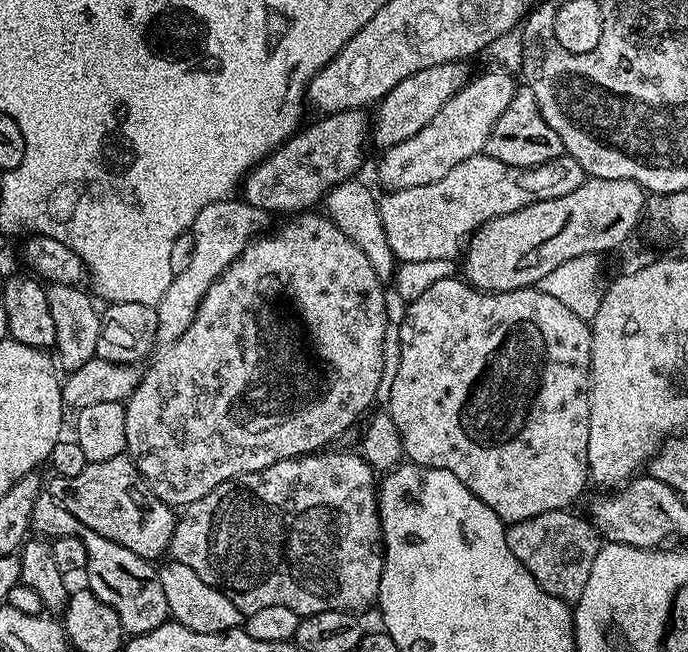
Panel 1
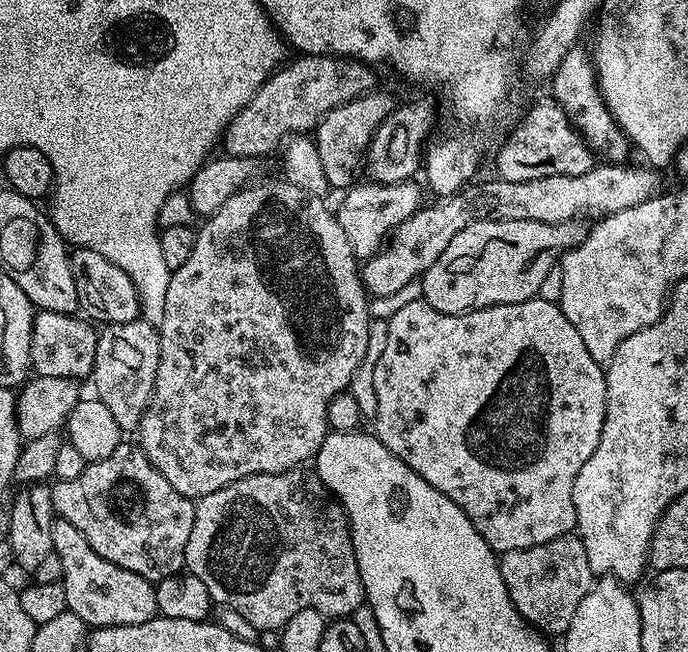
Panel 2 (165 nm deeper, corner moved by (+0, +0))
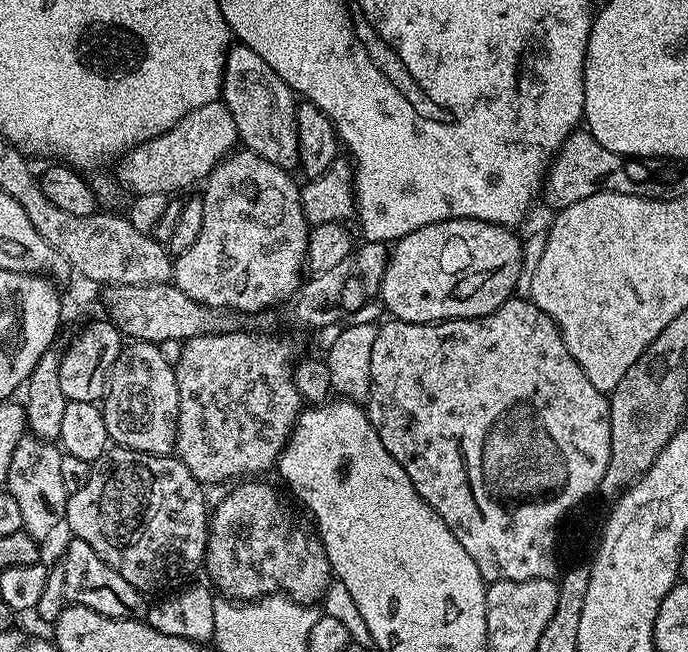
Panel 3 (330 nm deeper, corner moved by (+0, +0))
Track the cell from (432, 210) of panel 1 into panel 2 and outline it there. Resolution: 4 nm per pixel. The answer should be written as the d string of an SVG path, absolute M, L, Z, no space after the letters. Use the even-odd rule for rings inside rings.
M371 182L353 183L352 187L343 193L340 205L335 205L336 221L346 230L346 238L354 250L357 261L363 262L369 260L371 256L376 255L384 247L389 235L400 225L406 222L422 206L420 200L420 188L416 182L405 182L403 184L374 184Z

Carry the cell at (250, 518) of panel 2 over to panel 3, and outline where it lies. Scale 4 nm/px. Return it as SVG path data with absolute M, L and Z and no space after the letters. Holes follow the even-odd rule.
M256 482L239 483L236 486L238 488L229 496L221 498L220 505L217 508L215 505L211 513L208 549L203 562L206 572L208 568L207 579L211 587L221 597L241 602L260 600L264 596L277 594L289 596L299 604L315 605L323 601L328 587L334 581L334 573L326 558L326 550L322 546L315 523L291 499L284 500L283 491L280 493L268 484L252 483Z

